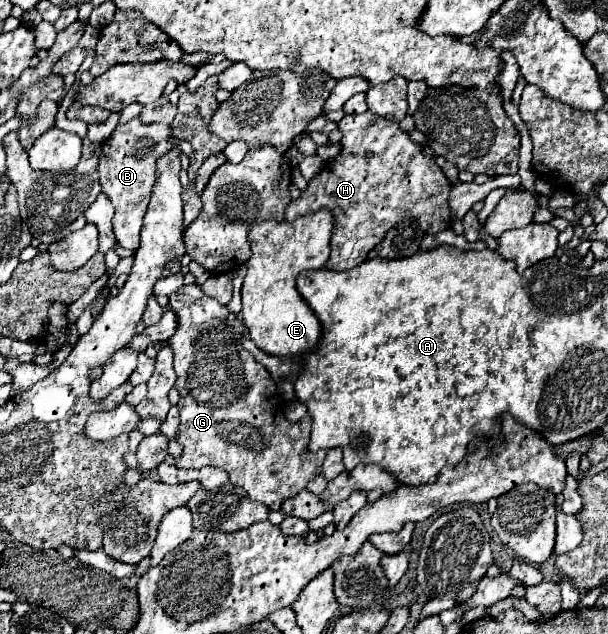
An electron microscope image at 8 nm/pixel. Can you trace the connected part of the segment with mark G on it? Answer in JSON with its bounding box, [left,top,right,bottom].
[167,284,326,510]

